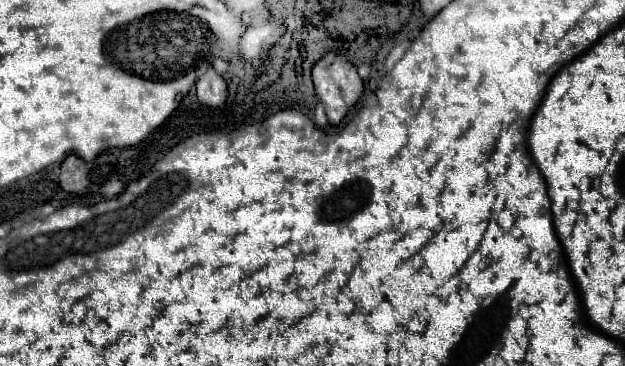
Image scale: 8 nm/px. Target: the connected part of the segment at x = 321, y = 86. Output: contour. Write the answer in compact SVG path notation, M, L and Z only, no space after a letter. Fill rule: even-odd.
M328 53L314 65L312 77L316 95L324 103L328 123L334 127L340 125L364 93L364 83L358 77L356 67L344 55Z

